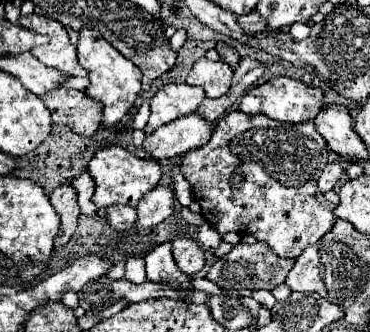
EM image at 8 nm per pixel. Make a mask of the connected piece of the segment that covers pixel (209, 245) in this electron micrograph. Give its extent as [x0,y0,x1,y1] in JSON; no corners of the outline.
[198,223,222,253]

